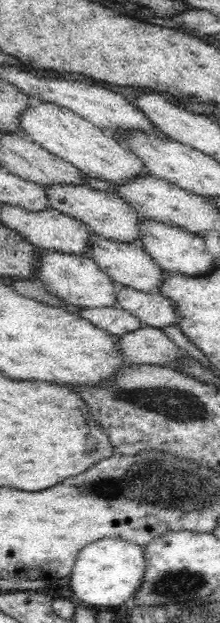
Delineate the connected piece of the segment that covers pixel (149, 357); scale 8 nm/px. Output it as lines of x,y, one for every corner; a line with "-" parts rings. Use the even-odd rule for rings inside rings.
144,326
118,338
118,350
129,365
152,364
164,367
182,359
184,350
161,329

